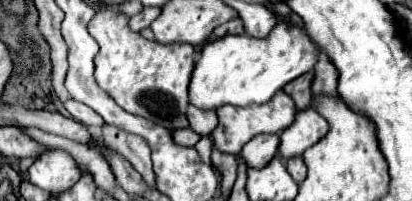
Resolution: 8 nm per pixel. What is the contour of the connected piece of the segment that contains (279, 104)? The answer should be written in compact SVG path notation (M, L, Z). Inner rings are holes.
M279 91L275 93L275 99L271 99L269 103L263 103L263 105L251 105L251 107L235 107L235 105L223 105L217 109L217 115L219 115L219 125L211 131L211 141L213 141L213 147L221 153L231 153L231 155L239 155L239 151L243 149L243 145L247 141L251 141L255 135L261 135L261 133L281 133L283 129L287 129L293 119L295 119L295 103L293 99Z

